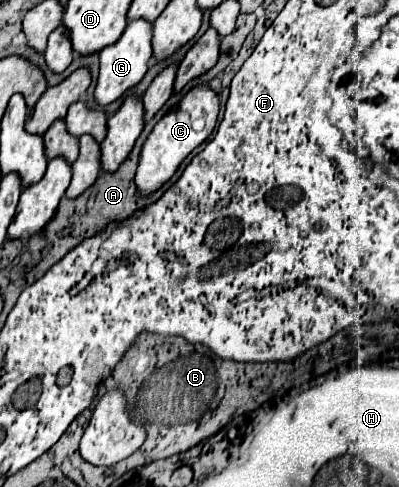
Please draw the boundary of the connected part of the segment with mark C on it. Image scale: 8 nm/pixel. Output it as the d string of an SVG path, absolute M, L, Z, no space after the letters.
M201 85L201 87L191 89L191 93L187 93L181 99L179 107L169 111L155 125L155 129L151 131L151 135L147 137L147 141L143 145L139 169L135 175L135 185L137 185L139 197L149 197L175 175L175 171L183 163L183 159L213 133L217 115L219 115L219 97L209 89L209 85Z

